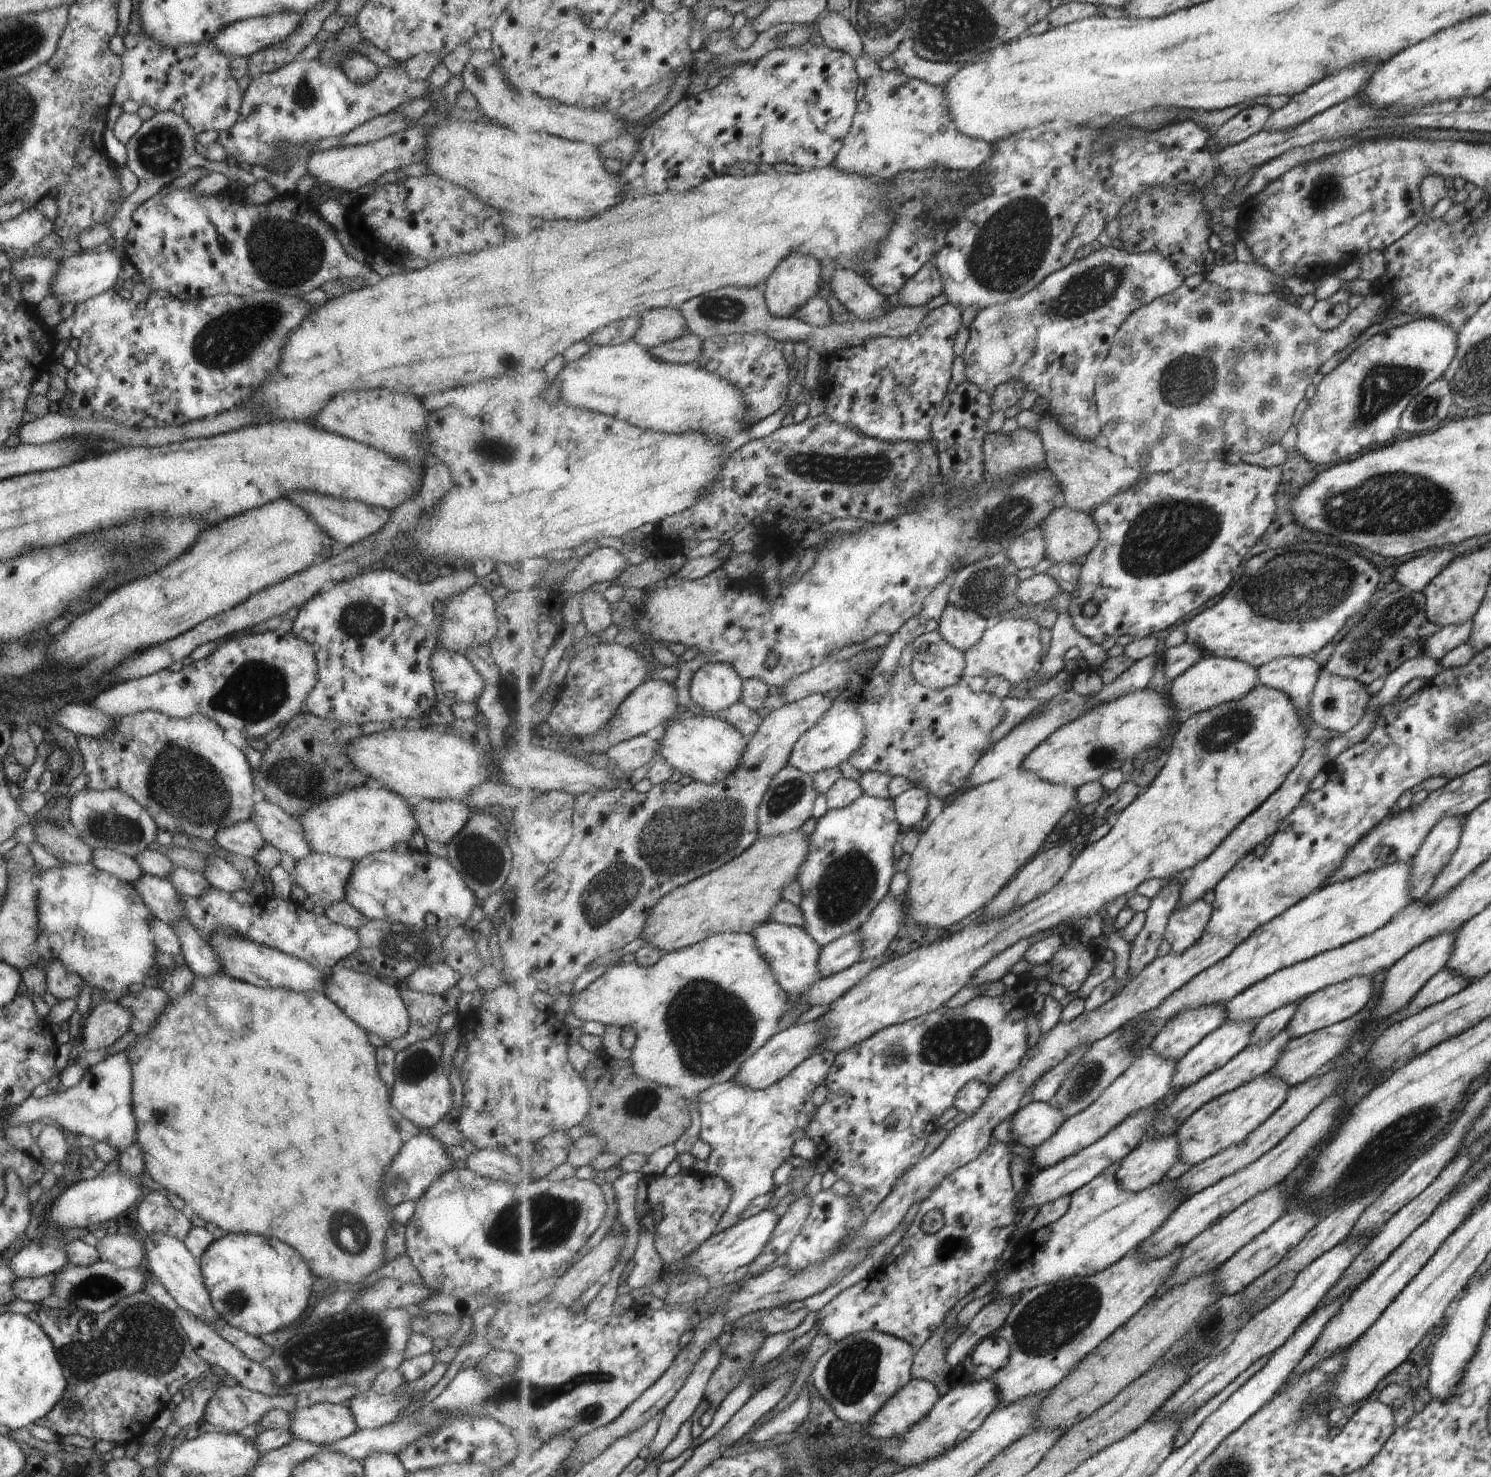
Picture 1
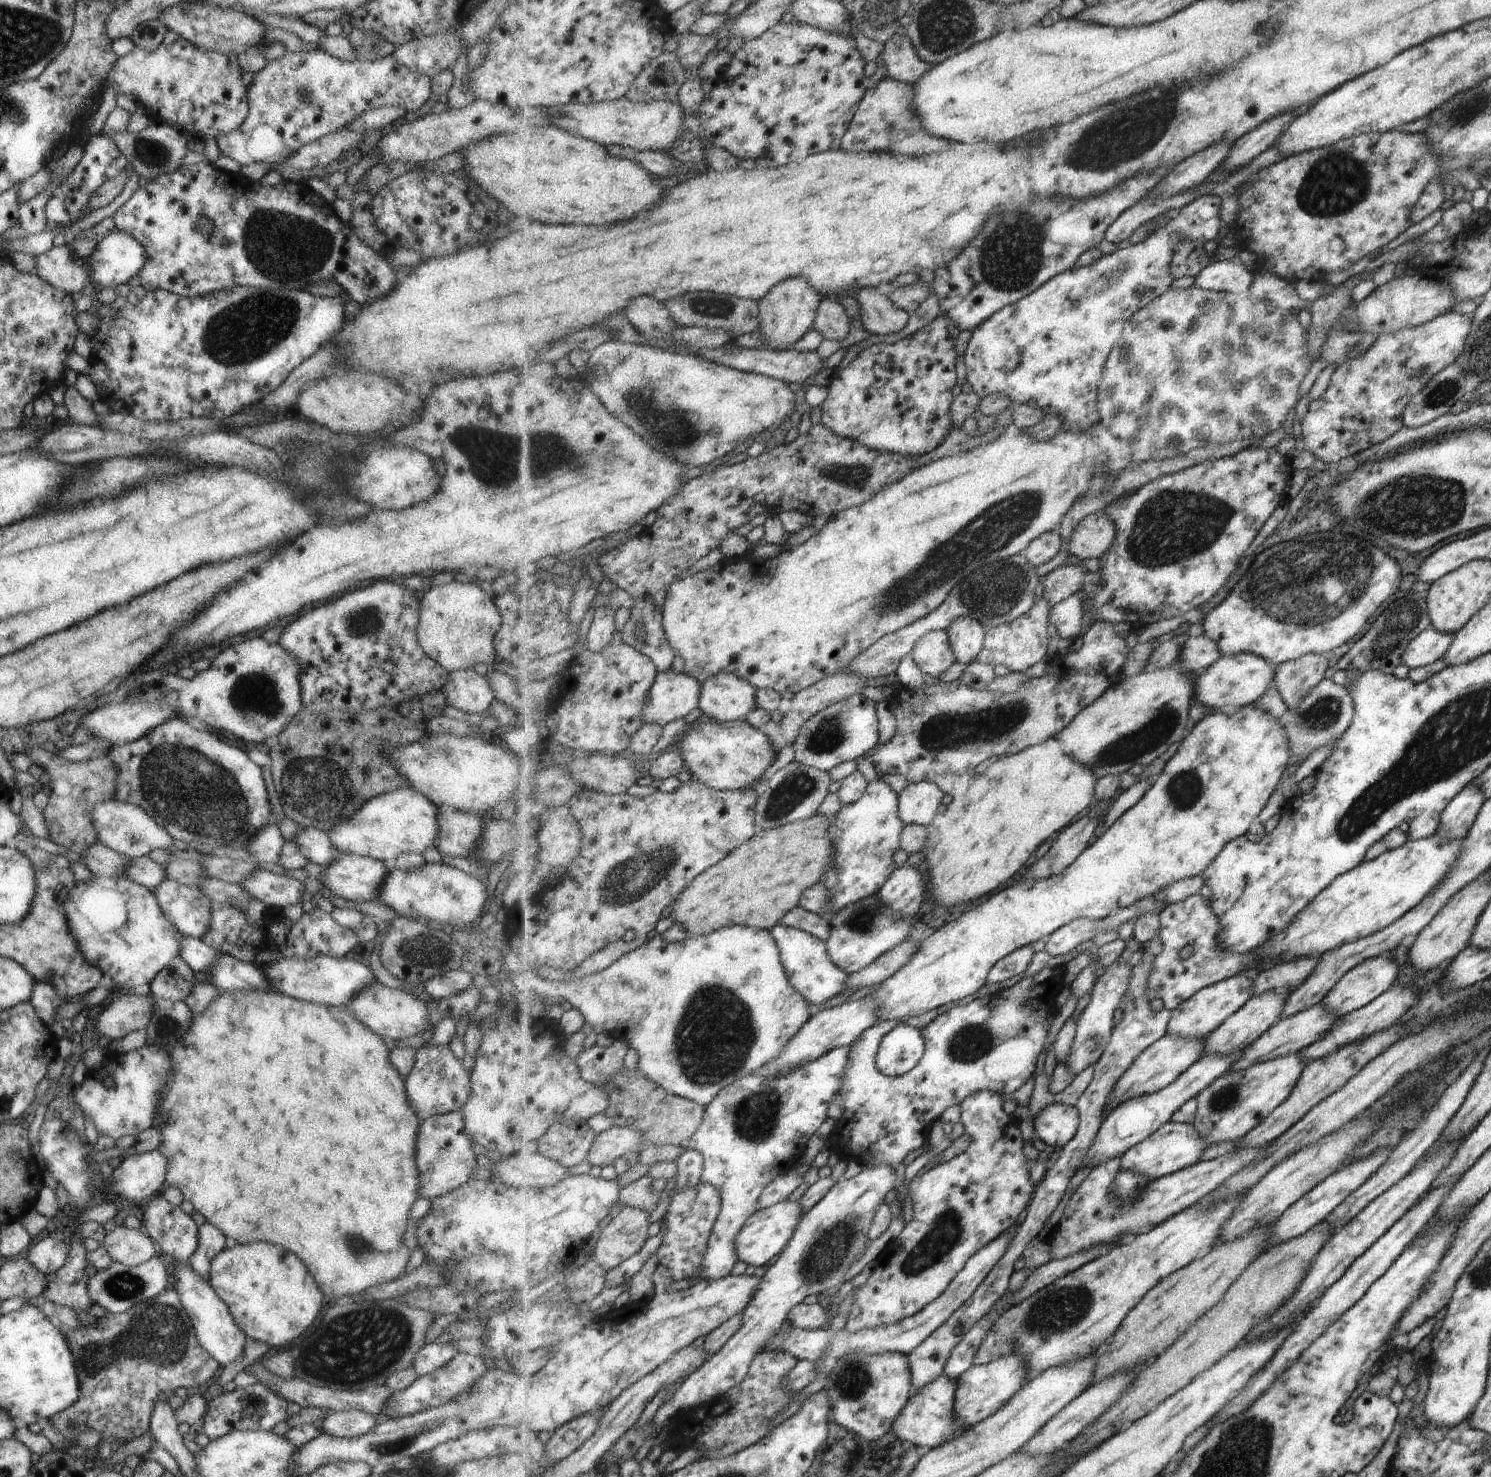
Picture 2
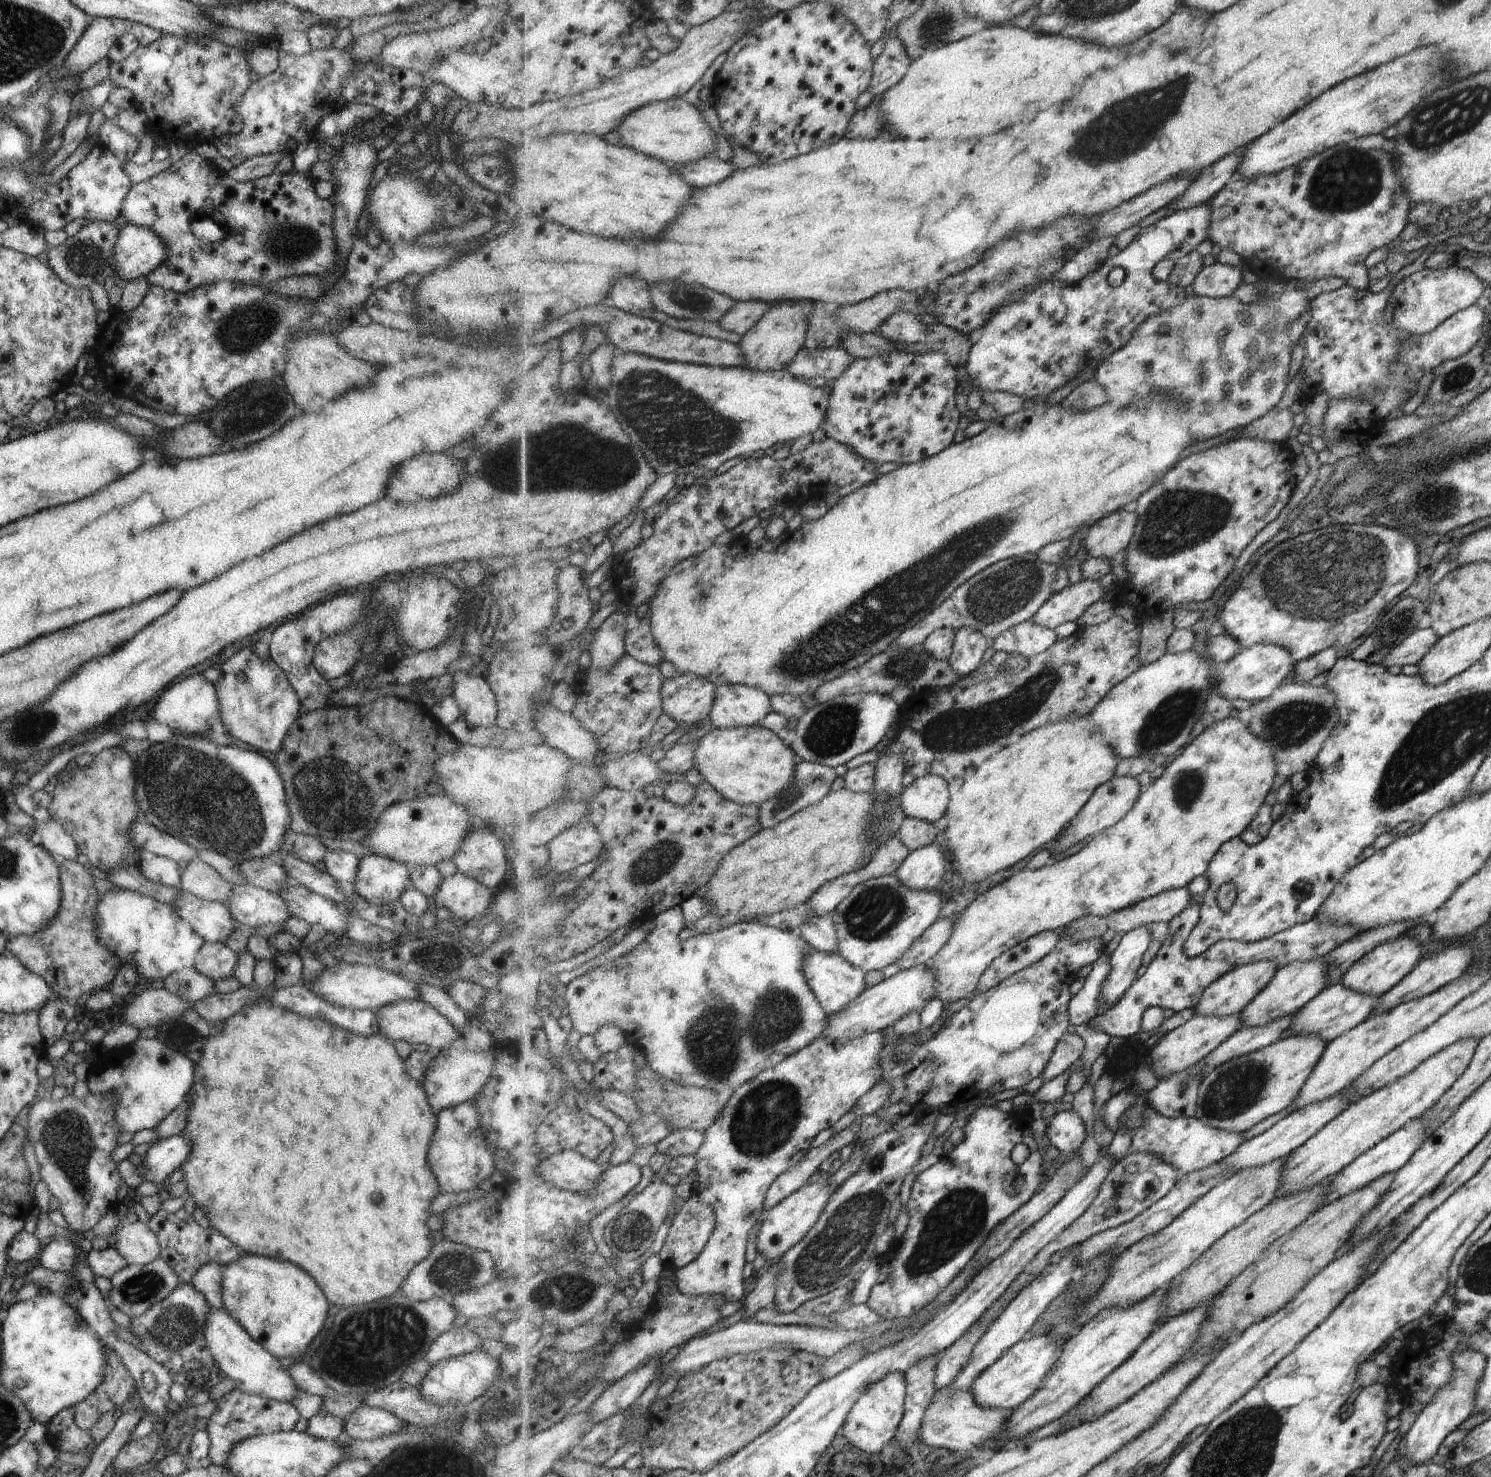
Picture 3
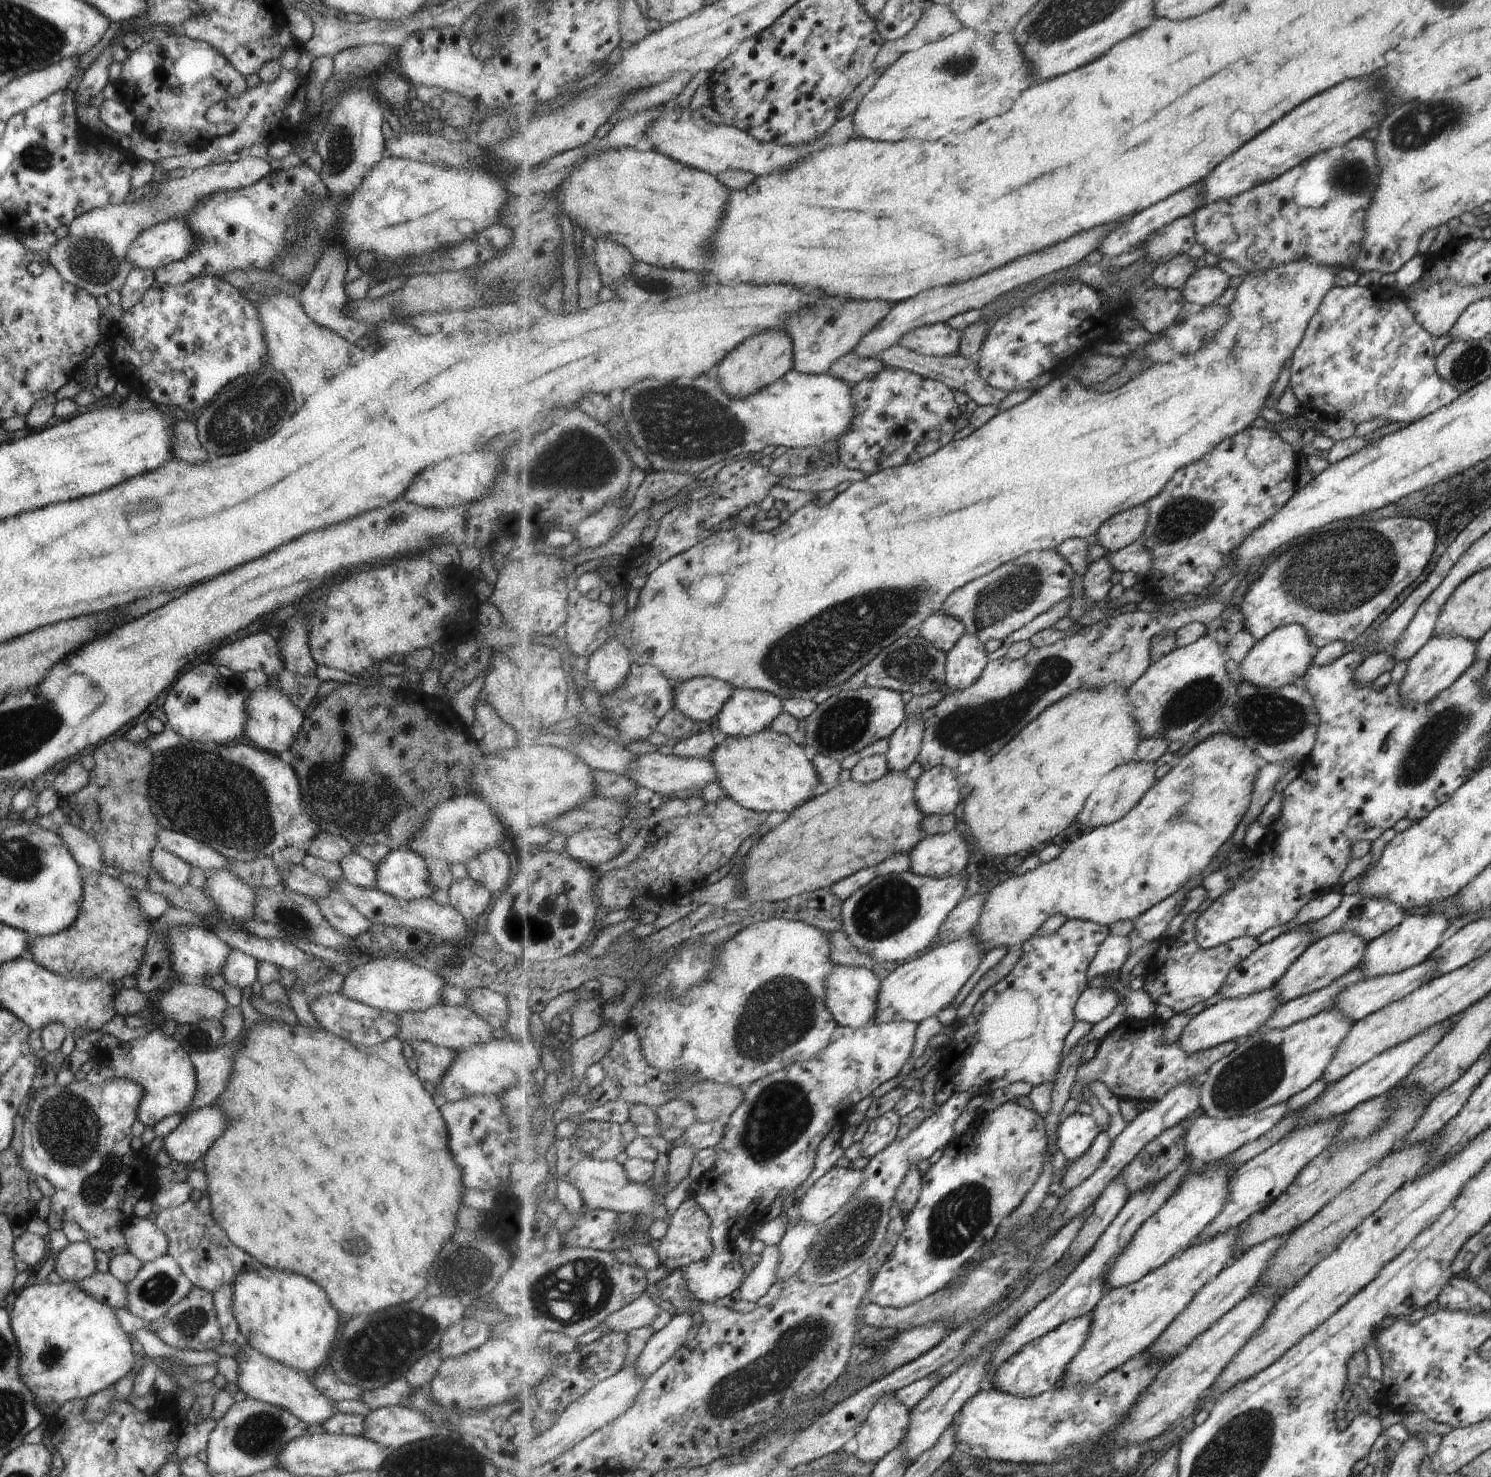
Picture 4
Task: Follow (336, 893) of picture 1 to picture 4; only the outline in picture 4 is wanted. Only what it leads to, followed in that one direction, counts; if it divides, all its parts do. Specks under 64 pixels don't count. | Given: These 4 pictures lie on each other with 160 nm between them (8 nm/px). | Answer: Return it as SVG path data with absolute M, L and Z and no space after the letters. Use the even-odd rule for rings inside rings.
M405 848L388 851L375 865L374 888L383 894L410 901L435 892L427 884L426 860Z

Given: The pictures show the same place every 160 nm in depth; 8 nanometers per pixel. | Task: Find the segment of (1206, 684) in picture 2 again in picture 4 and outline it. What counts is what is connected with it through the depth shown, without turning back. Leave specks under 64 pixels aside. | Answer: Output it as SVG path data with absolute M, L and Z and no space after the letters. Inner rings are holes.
M1294 624L1281 627L1257 641L1254 649L1241 663L1243 670L1241 678L1252 685L1273 689L1299 683L1310 669L1314 654L1317 652L1318 649L1313 646L1309 631L1304 626Z

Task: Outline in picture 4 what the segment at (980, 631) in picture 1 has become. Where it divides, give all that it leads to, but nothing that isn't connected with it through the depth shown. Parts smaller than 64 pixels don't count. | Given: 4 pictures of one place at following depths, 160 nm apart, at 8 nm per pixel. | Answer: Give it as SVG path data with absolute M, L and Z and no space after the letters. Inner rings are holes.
M969 633L964 634L955 648L947 653L947 686L961 691L975 684L990 661L987 654L985 643L980 638Z

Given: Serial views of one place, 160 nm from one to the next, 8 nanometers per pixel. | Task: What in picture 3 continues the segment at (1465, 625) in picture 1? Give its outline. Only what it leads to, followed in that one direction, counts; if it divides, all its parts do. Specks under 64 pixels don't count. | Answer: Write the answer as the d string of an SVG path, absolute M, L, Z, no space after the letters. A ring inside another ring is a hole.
M1415 629L1405 640L1399 641L1378 663L1384 669L1389 666L1416 665L1435 644L1436 634L1430 629Z

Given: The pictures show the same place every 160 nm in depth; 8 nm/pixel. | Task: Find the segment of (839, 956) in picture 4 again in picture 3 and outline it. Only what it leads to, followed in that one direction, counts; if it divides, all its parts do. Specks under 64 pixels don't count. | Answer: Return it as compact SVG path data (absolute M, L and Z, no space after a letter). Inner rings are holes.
M815 915L808 918L798 930L817 950L824 953L838 952L838 932L835 923L828 916Z

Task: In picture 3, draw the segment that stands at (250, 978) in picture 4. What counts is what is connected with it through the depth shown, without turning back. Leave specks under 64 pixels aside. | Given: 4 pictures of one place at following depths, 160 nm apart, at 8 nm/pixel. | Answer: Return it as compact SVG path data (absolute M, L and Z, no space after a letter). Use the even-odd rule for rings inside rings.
M204 942L194 956L192 967L203 976L215 981L230 976L237 959L236 953L223 943Z

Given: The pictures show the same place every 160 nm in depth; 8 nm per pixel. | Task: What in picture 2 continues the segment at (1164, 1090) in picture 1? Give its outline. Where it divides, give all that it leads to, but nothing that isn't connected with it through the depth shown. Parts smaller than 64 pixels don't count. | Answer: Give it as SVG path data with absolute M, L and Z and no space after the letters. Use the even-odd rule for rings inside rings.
M1165 1035L1161 1040L1149 1046L1115 1085L1107 1099L1103 1120L1107 1118L1109 1113L1113 1112L1114 1108L1117 1108L1125 1101L1159 1092L1169 1086L1170 1083L1175 1082L1176 1078L1179 1078L1205 1054L1205 1048L1205 1038L1186 1039L1171 1035Z

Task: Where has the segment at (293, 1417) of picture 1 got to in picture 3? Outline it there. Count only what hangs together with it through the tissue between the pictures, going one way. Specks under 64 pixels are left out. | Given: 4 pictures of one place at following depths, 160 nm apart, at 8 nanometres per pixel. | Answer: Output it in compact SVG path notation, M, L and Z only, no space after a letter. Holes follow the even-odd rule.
M361 1403L346 1416L342 1428L352 1439L371 1440L400 1431L405 1425L399 1417L386 1410Z

